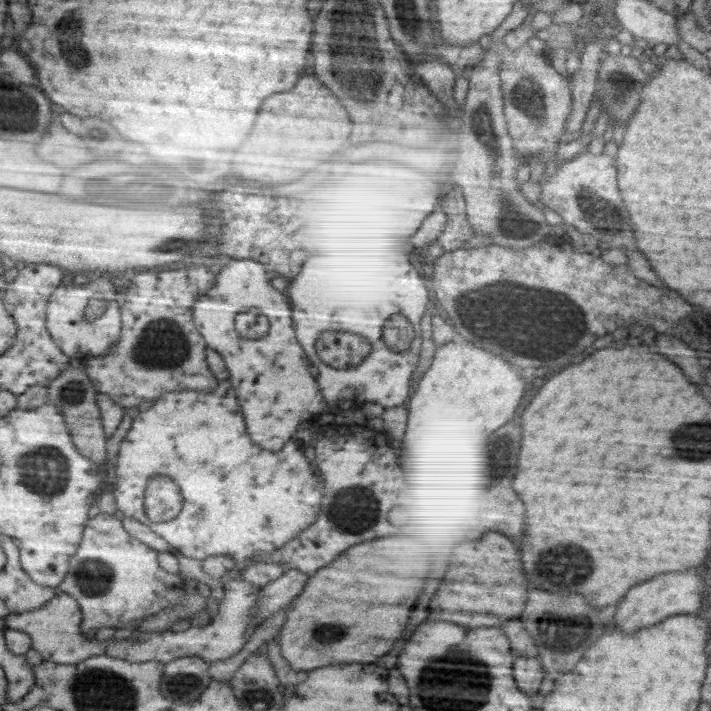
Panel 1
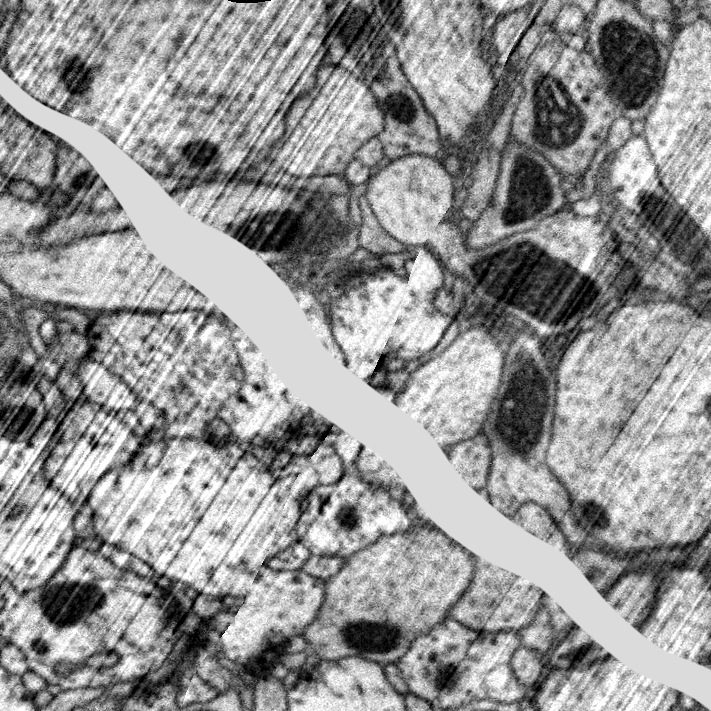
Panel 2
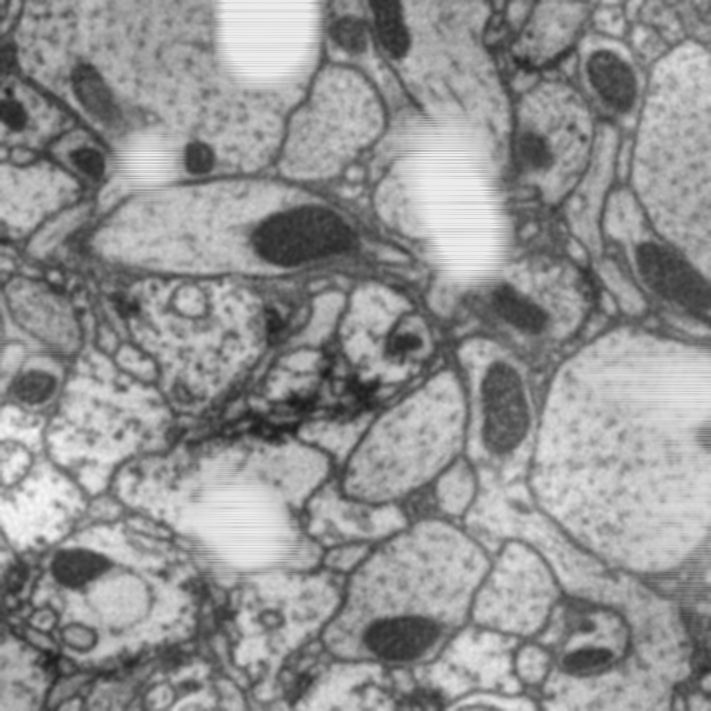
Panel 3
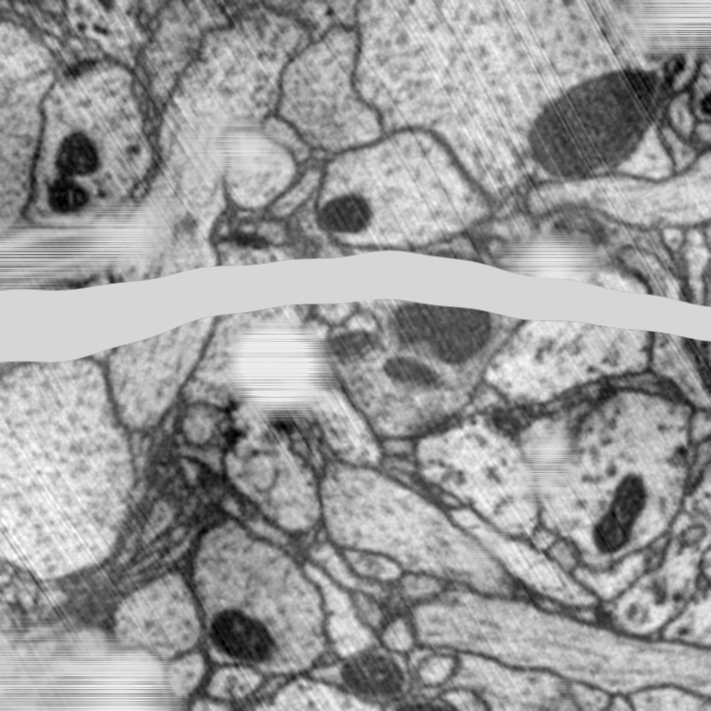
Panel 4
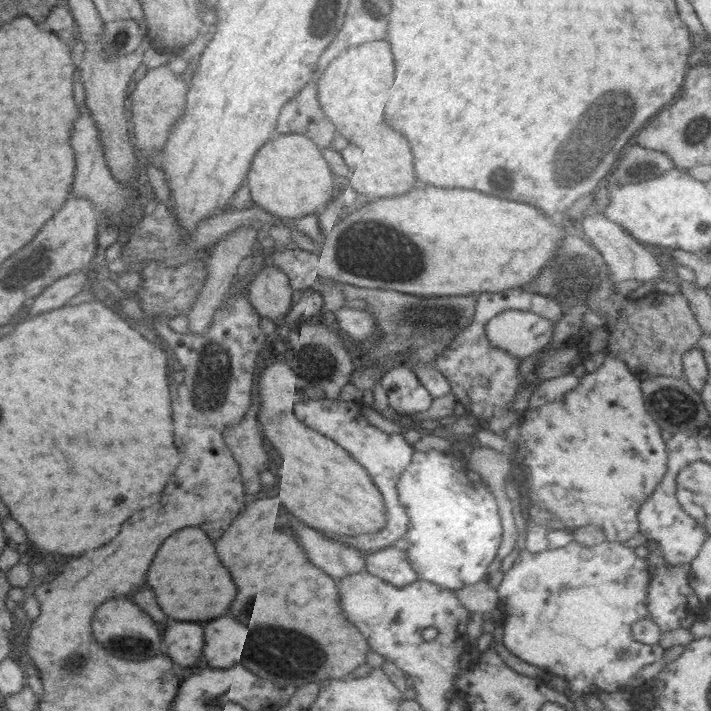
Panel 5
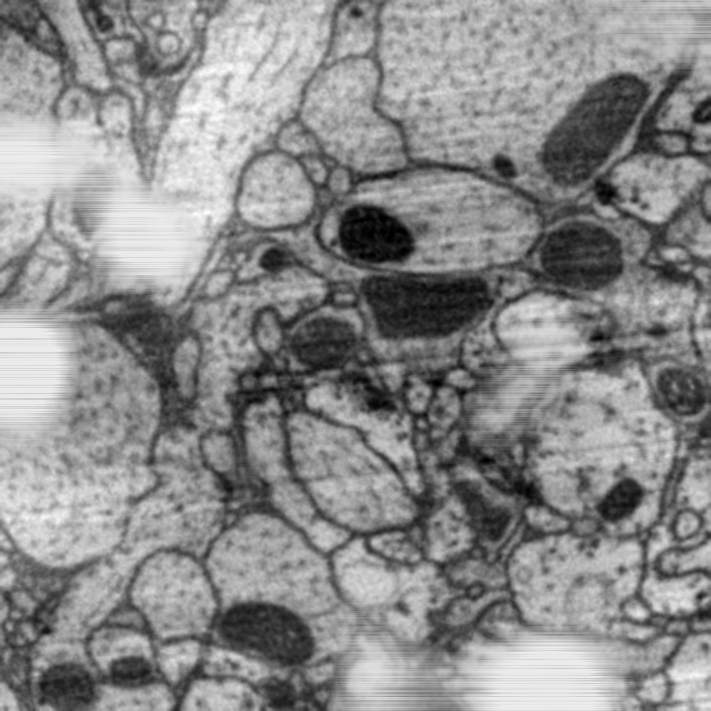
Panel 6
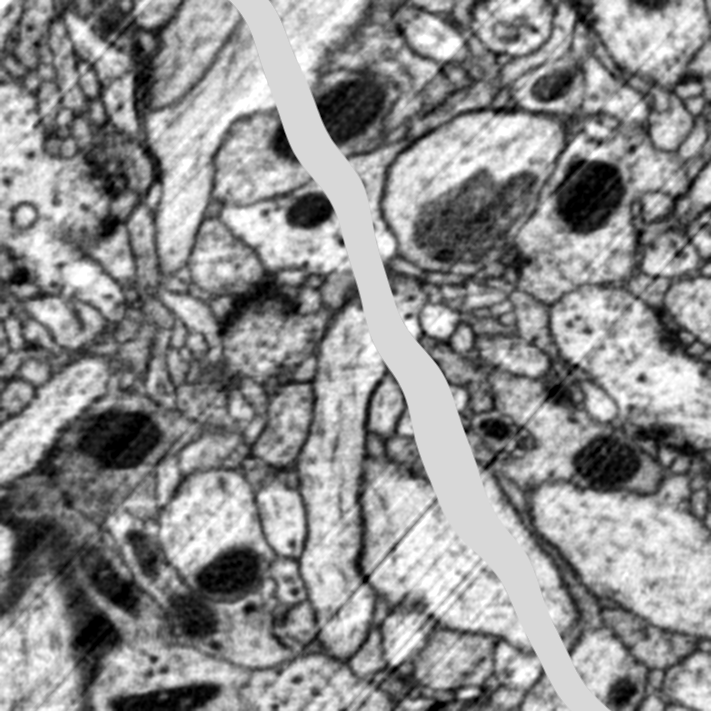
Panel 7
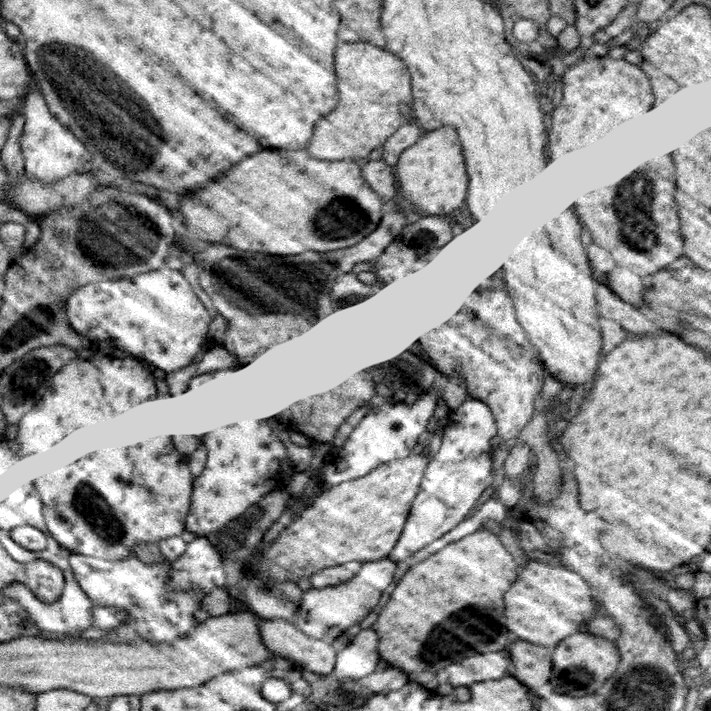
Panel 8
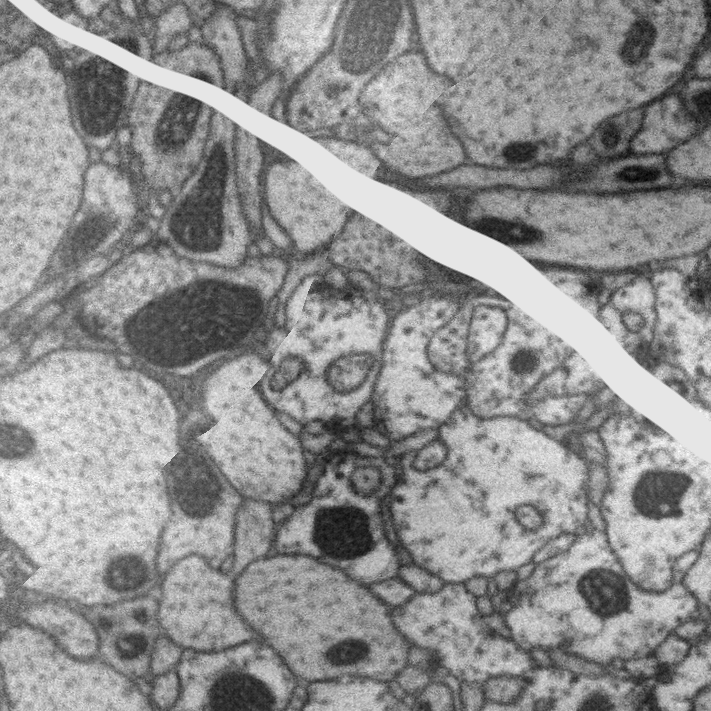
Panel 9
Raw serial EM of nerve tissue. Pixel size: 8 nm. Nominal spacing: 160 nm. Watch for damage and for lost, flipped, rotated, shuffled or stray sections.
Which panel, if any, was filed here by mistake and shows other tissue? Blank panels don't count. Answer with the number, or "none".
7

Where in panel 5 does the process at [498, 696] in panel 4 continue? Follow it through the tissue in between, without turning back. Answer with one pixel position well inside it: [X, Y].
[504, 700]

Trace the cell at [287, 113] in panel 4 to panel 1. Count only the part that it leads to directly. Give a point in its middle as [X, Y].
[295, 132]

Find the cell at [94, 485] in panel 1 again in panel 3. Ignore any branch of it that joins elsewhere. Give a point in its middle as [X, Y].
[35, 515]

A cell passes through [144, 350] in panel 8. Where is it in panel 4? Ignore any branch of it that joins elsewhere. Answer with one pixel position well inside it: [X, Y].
[559, 348]

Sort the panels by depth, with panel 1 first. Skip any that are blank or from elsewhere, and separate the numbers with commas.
1, 9, 2, 3, 5, 6, 8, 4

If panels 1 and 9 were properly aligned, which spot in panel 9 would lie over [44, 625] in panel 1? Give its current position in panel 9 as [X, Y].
[655, 638]

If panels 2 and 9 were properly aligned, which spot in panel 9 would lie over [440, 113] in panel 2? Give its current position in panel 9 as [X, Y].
[290, 93]

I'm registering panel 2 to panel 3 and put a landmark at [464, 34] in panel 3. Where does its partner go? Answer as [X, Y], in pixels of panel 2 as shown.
[469, 36]

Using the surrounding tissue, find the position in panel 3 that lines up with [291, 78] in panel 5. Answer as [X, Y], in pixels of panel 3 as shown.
[425, 96]

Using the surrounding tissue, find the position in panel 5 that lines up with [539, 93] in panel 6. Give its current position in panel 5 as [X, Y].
[533, 111]

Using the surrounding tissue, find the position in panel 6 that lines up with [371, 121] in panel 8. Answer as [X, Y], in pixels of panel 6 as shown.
[331, 135]

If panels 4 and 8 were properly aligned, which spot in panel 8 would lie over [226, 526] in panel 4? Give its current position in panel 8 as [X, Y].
[494, 528]

